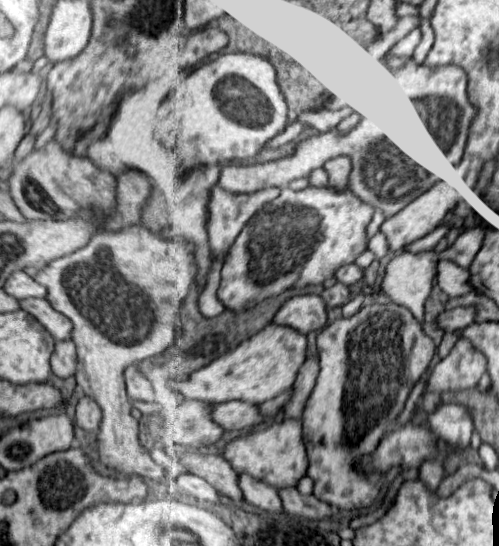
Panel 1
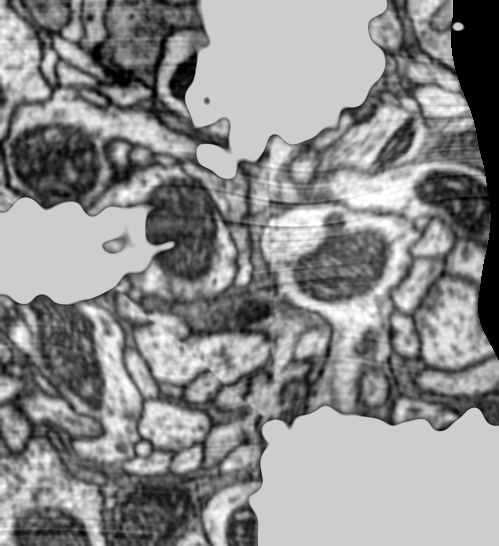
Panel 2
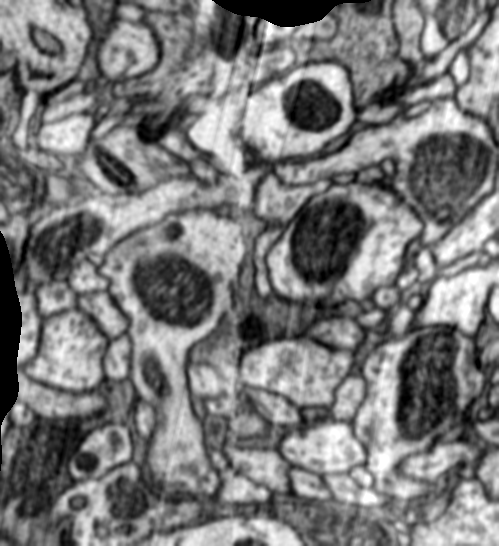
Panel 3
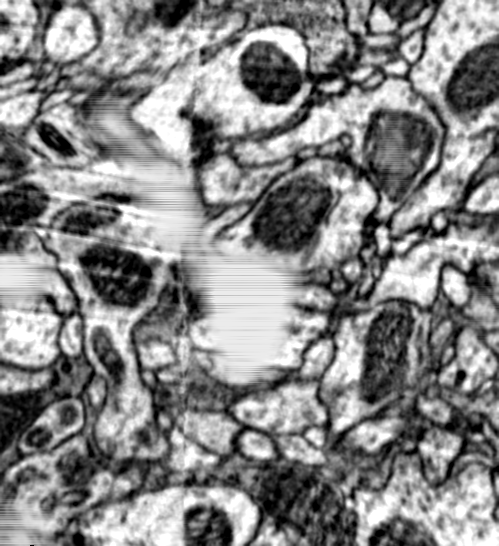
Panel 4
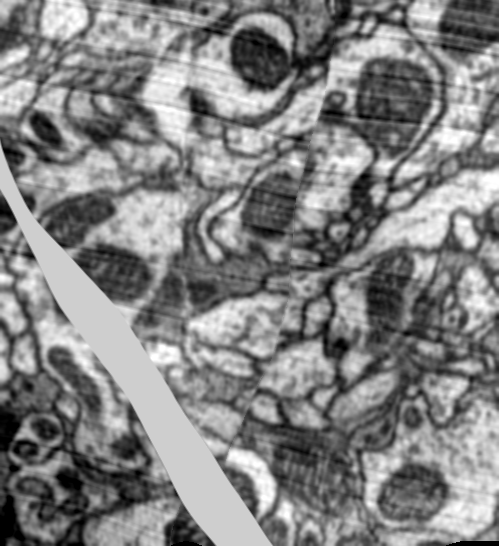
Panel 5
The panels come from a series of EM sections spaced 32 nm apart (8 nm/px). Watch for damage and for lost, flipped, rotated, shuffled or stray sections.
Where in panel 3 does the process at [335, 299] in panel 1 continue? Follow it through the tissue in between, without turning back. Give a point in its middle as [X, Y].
[369, 320]

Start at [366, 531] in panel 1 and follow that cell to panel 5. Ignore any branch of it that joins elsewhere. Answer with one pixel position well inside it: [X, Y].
[450, 479]

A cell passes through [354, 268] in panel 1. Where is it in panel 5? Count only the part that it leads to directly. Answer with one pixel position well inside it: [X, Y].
[339, 231]

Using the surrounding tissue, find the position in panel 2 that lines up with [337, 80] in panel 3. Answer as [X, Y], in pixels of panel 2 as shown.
[171, 50]

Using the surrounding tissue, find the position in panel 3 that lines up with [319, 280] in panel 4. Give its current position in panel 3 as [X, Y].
[343, 313]

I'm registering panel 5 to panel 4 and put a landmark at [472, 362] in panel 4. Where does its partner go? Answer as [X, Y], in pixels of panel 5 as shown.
[476, 304]

